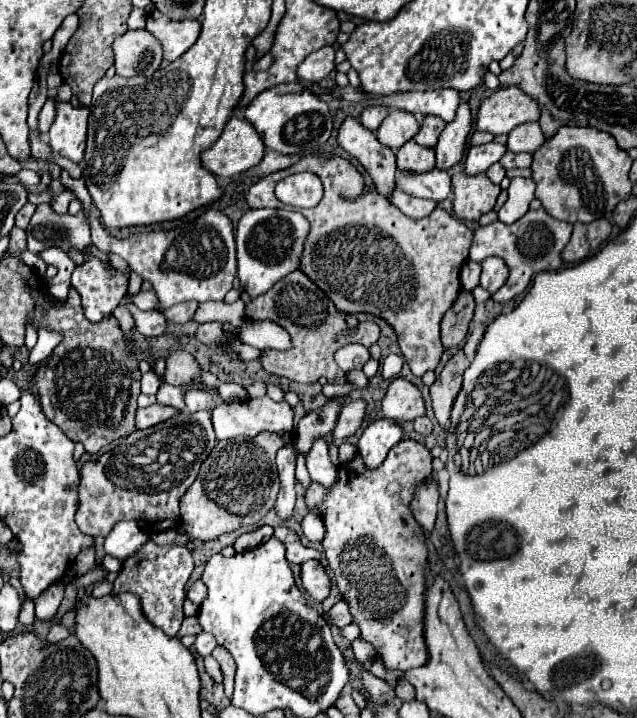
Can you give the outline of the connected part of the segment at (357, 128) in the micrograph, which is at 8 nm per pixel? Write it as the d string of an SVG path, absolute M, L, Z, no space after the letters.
M346 118L338 132L340 146L354 156L366 172L372 176L376 190L382 196L388 196L394 188L396 174L396 154L382 146L374 132L366 130L356 118Z

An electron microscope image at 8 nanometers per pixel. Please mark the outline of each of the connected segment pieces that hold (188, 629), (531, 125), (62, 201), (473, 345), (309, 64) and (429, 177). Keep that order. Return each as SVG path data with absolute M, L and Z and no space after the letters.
M186 616L180 630L178 630L178 638L182 638L184 634L200 634L200 632L202 632L202 628L200 628L196 616Z
M526 122L512 128L508 134L508 150L512 152L536 152L544 144L544 134L538 126L538 122Z
M64 190L62 194L58 194L58 196L54 198L52 208L54 208L58 214L64 214L64 212L68 212L68 204L70 204L72 198L74 198L74 194L72 194L70 190Z
M484 324L482 328L476 328L474 332L470 332L470 336L468 336L466 344L464 344L464 352L466 352L468 360L472 360L472 358L476 356L476 348L478 348L478 340L482 340L482 332L484 332L484 328L486 328L486 324Z
M324 46L324 48L308 54L306 60L302 60L302 64L298 64L296 76L298 76L298 80L312 84L312 82L324 80L332 70L334 70L334 48Z
M432 170L424 174L412 174L412 172L398 172L396 184L418 198L428 198L434 202L442 202L450 196L452 184L450 184L450 174L444 170Z

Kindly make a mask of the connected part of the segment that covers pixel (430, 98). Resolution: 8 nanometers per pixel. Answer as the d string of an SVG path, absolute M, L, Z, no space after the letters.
M450 88L426 90L426 92L398 92L390 96L376 96L386 108L398 108L414 114L418 120L426 116L438 116L444 122L454 120L460 94Z

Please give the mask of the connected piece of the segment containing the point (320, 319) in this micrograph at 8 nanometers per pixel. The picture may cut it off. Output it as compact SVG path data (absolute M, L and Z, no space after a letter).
M300 270L290 272L290 276L284 276L282 280L278 280L278 284L274 284L274 288L270 288L262 296L250 300L246 304L244 314L248 320L256 320L256 322L272 320L290 334L292 346L288 350L278 352L272 348L264 348L258 360L266 372L284 376L288 380L302 382L302 384L316 382L320 376L328 378L328 382L344 382L346 378L334 360L334 352L352 342L370 348L380 336L380 328L374 322L362 322L354 336L336 338L336 334L340 334L346 328L344 316L336 310L336 306L328 300L328 296Z

